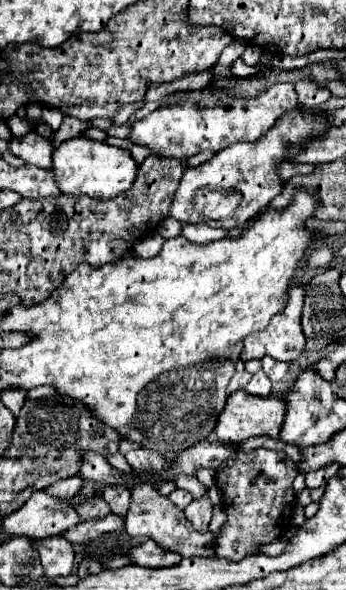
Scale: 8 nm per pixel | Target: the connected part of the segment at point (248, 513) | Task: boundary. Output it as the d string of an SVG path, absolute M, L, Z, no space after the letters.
M264 447L248 453L240 451L232 463L220 465L216 471L216 485L220 489L222 509L228 519L222 529L214 533L218 559L240 561L246 555L260 553L260 545L268 545L286 533L296 507L296 493L292 489L296 475L298 469L284 451L272 451Z

